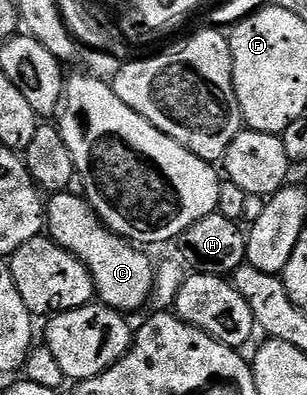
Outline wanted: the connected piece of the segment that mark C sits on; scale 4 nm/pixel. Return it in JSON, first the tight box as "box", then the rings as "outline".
{"box":[47,191,155,314],"outline":[[[73,191],[55,193],[47,201],[47,233],[58,245],[75,254],[87,267],[93,280],[95,297],[100,304],[120,309],[122,313],[132,314],[132,309],[145,305],[153,296],[155,261],[148,257],[144,248],[138,247],[123,237],[118,237],[112,229],[105,228],[100,217],[89,207],[84,196],[73,194]]]}

